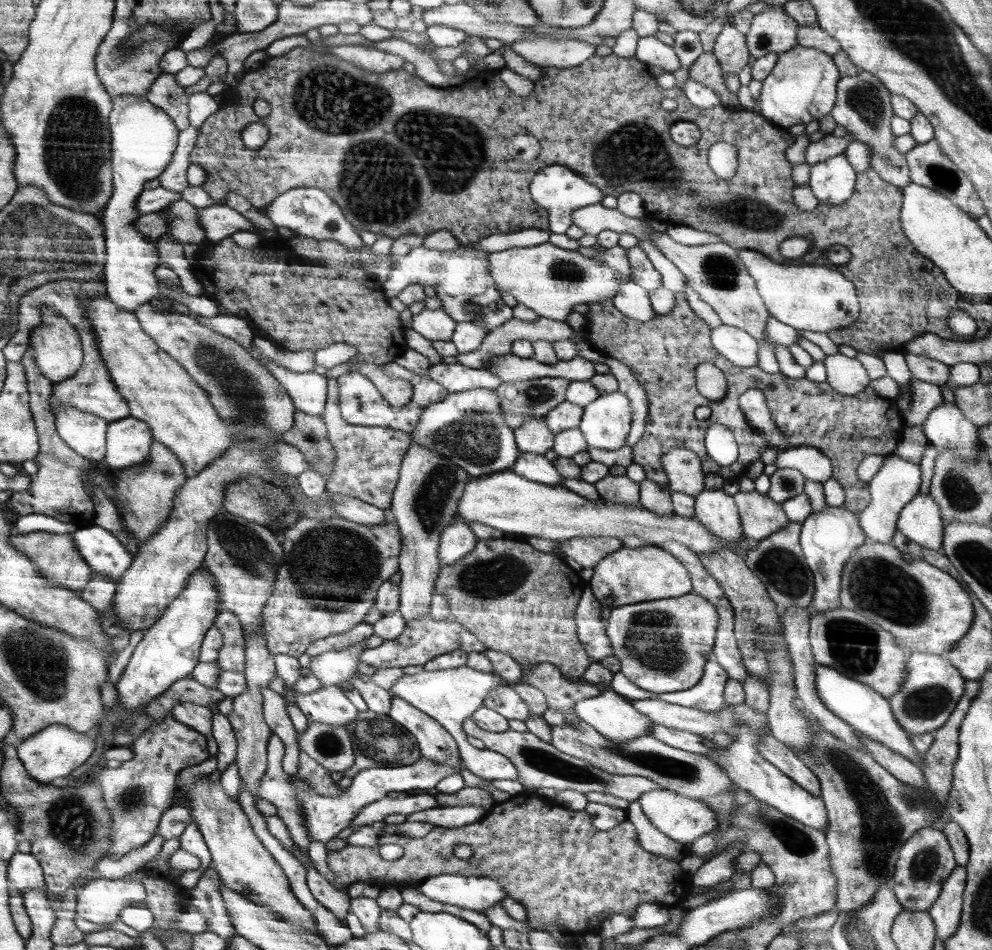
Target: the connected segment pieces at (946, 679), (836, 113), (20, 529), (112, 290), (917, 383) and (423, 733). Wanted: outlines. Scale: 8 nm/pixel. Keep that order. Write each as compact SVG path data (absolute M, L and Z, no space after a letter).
M909 652L905 669L907 675L902 686L888 698L894 718L910 735L935 731L949 719L964 694L965 678L944 656L926 652Z
M861 71L860 75L854 77L841 77L837 85L837 100L829 116L837 125L844 126L847 132L851 132L855 140L870 147L870 169L884 182L902 189L908 186L911 180L905 154L893 147L895 136L890 125L894 116L891 96L886 87L880 83L880 79L870 75L870 72Z
M41 513L28 514L25 516L16 516L14 526L10 528L10 534L26 535L34 532L50 532L55 534L74 534L78 528L76 525L68 522L56 520L54 517Z
M121 95L112 97L112 112L108 117L110 144L113 159L113 196L103 208L101 222L105 229L105 283L106 294L122 309L122 312L136 313L145 302L153 298L162 300L154 275L158 266L158 251L155 243L151 243L146 235L136 230L135 222L141 215L137 209L137 200L149 181L160 177L173 157L176 150L179 130L174 120L161 110L150 104L145 96Z
M913 377L910 390L912 404L908 411L902 412L902 419L908 427L923 424L929 413L944 402L939 385Z
M394 696L391 702L390 710L387 712L390 718L393 718L398 724L408 729L408 732L416 739L419 746L421 758L427 758L432 762L443 764L444 766L451 766L454 771L460 773L464 778L465 787L479 787L485 783L491 783L494 788L504 790L512 796L522 795L525 790L523 784L516 780L486 780L472 774L470 770L462 768L463 762L460 760L460 748L458 748L457 740L454 736L444 727L444 725L437 721L434 717L431 717L429 713L422 712L421 709L416 708L413 704L406 702L403 698Z

